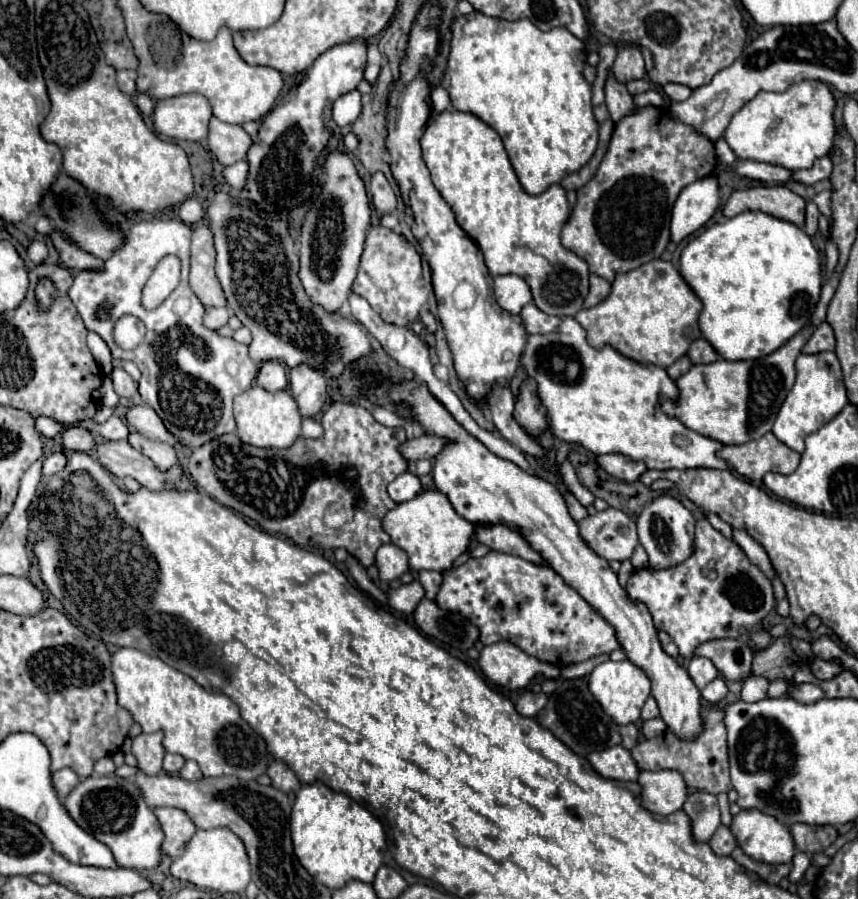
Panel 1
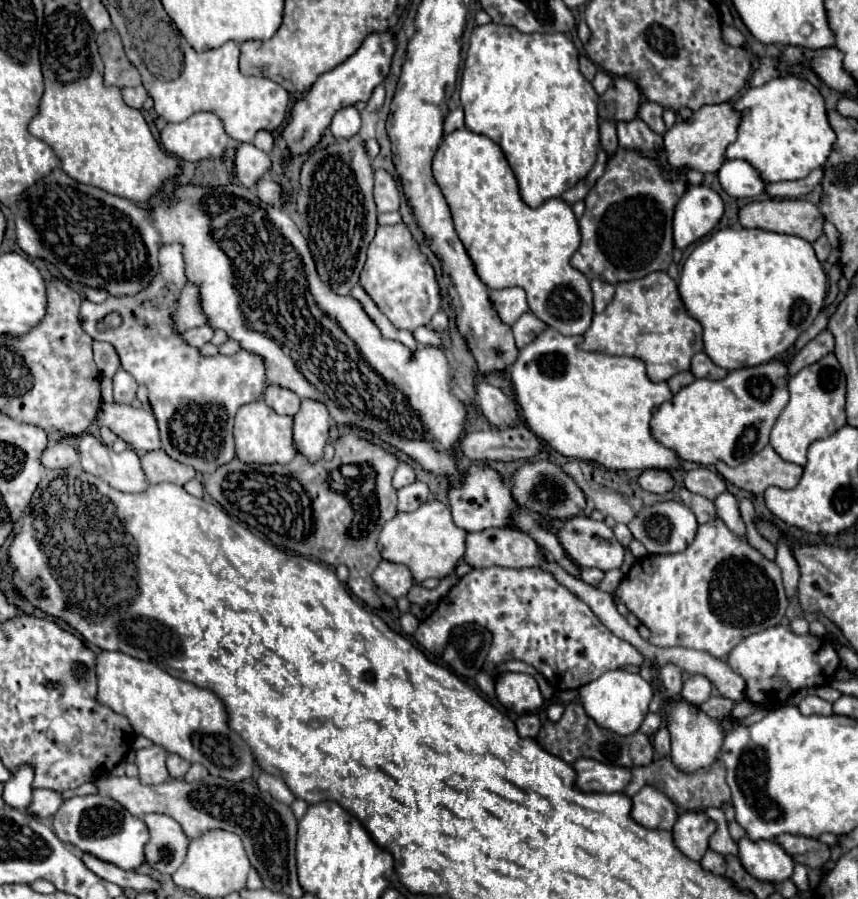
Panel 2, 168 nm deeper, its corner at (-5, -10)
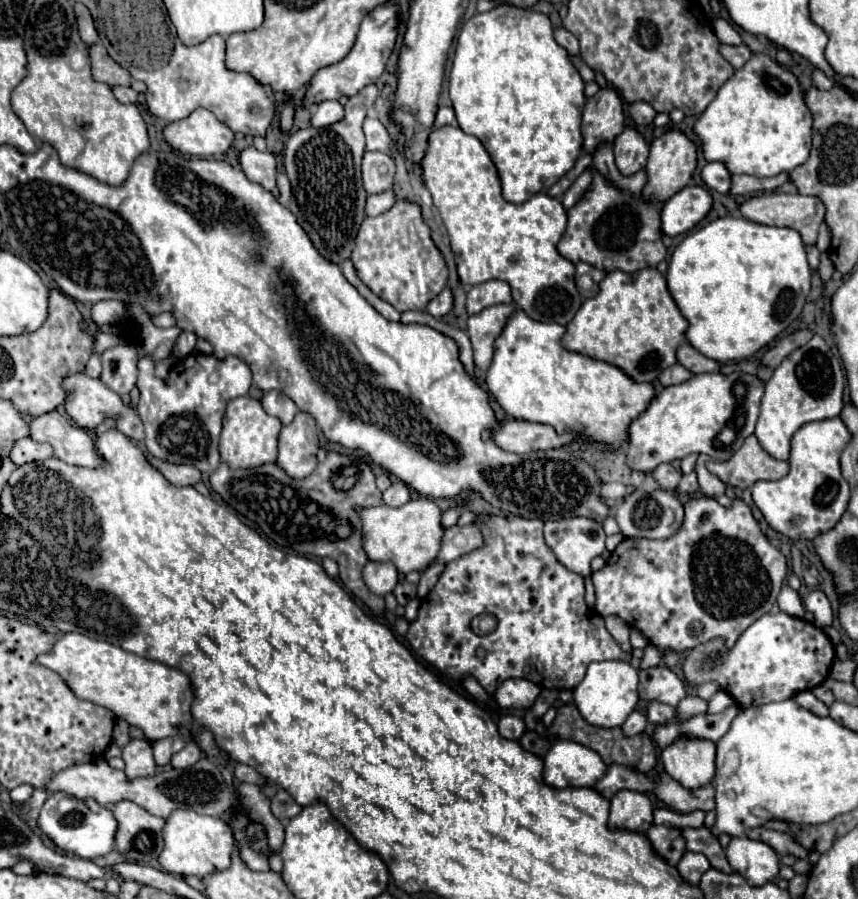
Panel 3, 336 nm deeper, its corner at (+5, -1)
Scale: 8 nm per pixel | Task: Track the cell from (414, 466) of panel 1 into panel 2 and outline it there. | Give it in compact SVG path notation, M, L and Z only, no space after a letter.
M401 462L399 466L397 466L397 470L395 470L395 476L393 476L393 486L395 488L403 488L403 486L407 486L407 484L411 484L411 482L415 482L415 470L413 470L413 466L409 464L409 462Z

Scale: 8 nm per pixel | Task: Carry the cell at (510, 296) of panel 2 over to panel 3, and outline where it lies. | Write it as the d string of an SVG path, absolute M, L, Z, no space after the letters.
M497 279L473 285L467 291L467 311L469 311L469 315L479 313L485 307L491 307L491 305L497 305L497 303L507 303L509 305L511 301L513 299L511 299L509 283L497 281Z

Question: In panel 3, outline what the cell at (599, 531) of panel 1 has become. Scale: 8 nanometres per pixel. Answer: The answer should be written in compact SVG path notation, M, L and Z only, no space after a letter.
M585 517L547 521L545 543L563 567L589 577L591 559L605 551L605 531L601 523Z

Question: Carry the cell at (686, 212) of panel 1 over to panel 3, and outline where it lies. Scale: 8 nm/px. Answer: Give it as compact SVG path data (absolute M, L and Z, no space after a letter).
M683 187L677 195L663 203L661 209L661 231L669 237L693 229L711 209L711 195L699 187Z

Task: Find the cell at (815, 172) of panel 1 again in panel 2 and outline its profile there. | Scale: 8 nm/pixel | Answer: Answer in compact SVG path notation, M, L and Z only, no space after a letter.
M813 170L807 178L793 180L793 182L777 182L777 184L767 184L767 190L771 196L779 198L801 198L813 192L815 186L823 182L823 170Z

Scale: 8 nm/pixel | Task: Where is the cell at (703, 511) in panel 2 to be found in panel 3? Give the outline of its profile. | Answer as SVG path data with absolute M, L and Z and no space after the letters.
M691 471L689 475L683 475L683 479L681 479L679 487L677 487L677 497L681 501L689 501L689 493L693 493L697 489L699 489L699 485L697 485L697 473Z

